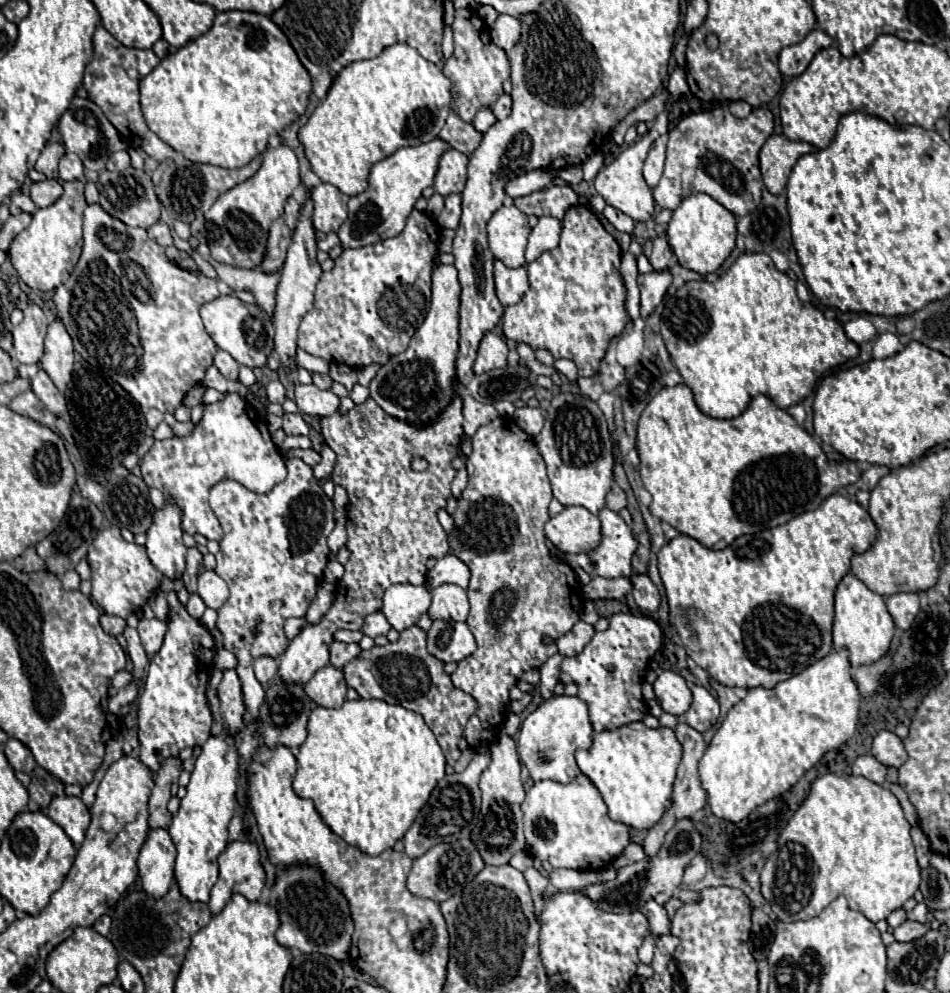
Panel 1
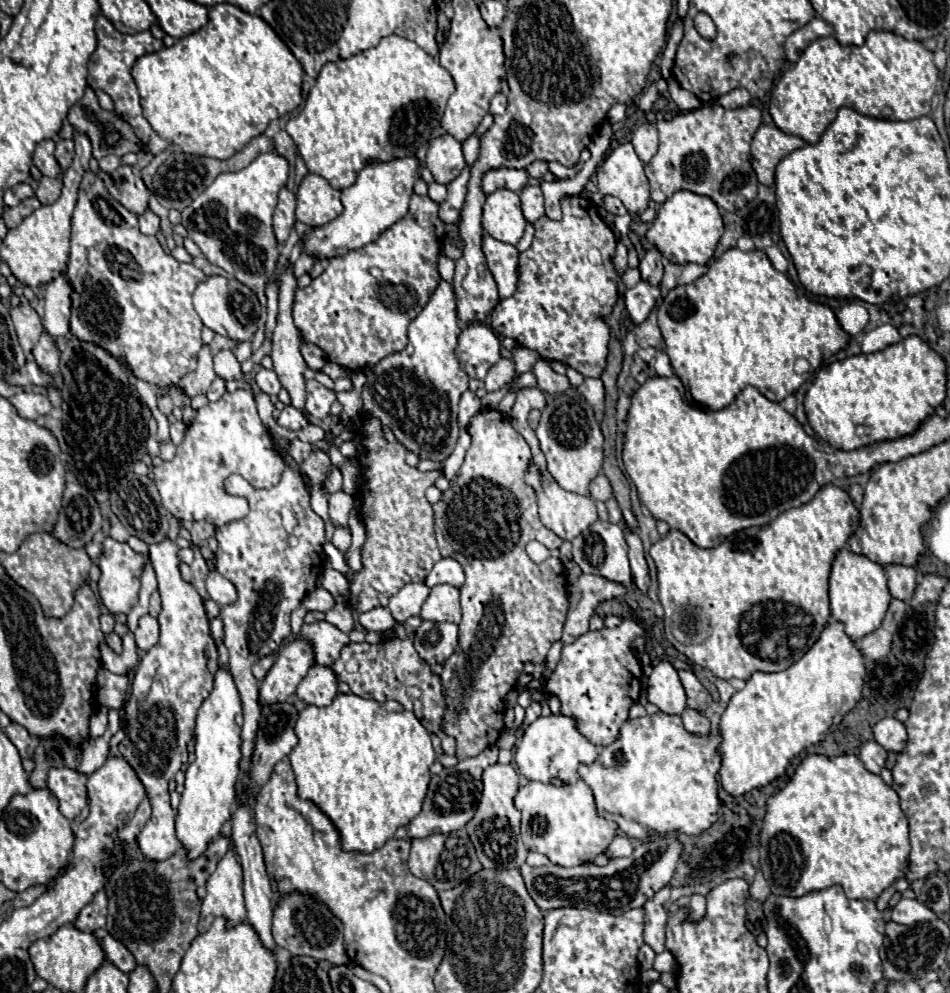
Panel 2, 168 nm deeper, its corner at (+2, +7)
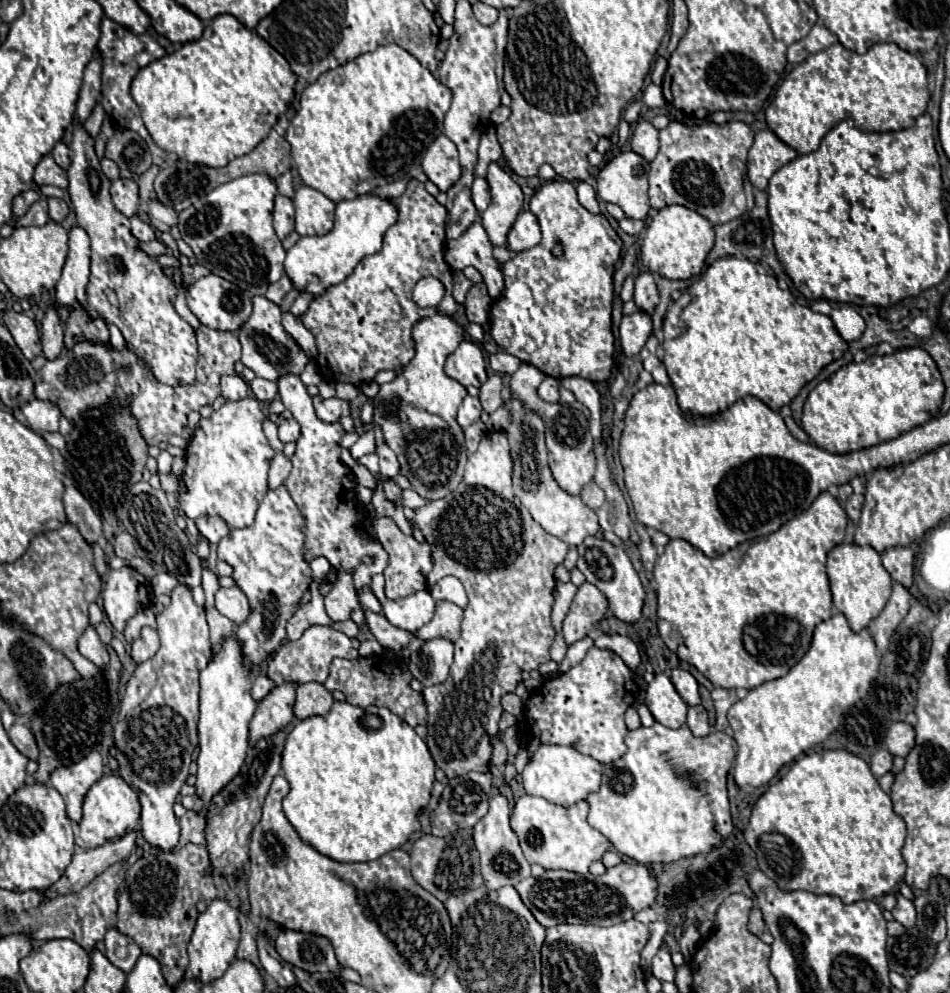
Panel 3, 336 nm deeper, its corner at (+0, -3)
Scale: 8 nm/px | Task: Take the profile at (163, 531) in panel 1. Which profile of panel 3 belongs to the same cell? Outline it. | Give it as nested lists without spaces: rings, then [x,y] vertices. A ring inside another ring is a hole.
[[[182,584],[172,590],[170,598],[172,598],[172,602],[158,616],[160,650],[156,652],[154,658],[138,664],[138,668],[134,670],[134,674],[128,682],[128,688],[126,688],[122,706],[120,706],[120,720],[126,722],[128,732],[134,736],[124,736],[124,746],[128,750],[118,750],[128,760],[126,766],[120,766],[120,776],[132,786],[132,790],[138,794],[140,804],[142,804],[142,816],[140,816],[142,836],[150,846],[164,850],[164,852],[174,850],[178,844],[178,838],[180,838],[180,826],[172,812],[172,806],[174,806],[174,800],[176,800],[182,784],[188,778],[192,754],[198,746],[196,724],[198,724],[200,670],[204,670],[212,658],[204,608],[192,600],[192,592]]]

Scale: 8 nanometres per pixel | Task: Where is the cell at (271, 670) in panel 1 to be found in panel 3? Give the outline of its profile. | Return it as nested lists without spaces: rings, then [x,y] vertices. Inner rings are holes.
[[[260,674],[260,676],[254,678],[254,684],[252,684],[252,698],[254,698],[254,700],[262,700],[272,688],[274,688],[274,682],[272,682],[266,674]]]

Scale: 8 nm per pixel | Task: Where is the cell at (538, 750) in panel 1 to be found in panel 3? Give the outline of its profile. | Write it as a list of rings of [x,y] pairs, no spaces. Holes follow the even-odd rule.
[[[540,744],[540,748],[532,754],[530,762],[522,772],[524,790],[532,796],[542,796],[560,806],[572,806],[584,800],[590,792],[598,790],[602,776],[602,764],[592,756],[580,754],[572,746],[558,746],[558,744]]]

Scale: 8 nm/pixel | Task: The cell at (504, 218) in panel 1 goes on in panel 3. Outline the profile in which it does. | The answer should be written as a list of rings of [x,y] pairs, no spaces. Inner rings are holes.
[[[490,164],[486,180],[490,184],[492,202],[482,212],[482,226],[494,246],[506,246],[508,244],[508,232],[522,210],[522,190],[520,186],[498,166]]]

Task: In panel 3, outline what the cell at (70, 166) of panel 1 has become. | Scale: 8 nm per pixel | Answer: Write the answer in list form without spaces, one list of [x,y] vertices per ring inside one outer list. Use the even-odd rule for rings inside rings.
[[[58,142],[58,144],[54,146],[54,150],[52,150],[52,158],[56,160],[56,164],[58,164],[60,168],[68,170],[68,168],[70,168],[70,162],[72,162],[72,150],[70,150],[64,142]]]

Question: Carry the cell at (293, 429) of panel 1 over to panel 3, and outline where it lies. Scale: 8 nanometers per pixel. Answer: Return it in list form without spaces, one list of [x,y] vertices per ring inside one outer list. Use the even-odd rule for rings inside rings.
[[[294,418],[288,420],[280,420],[278,422],[278,438],[286,444],[286,442],[296,442],[300,438],[300,424]]]

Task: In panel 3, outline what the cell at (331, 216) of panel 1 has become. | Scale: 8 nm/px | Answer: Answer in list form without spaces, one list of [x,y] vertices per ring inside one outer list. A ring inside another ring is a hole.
[[[300,186],[294,196],[296,208],[296,232],[300,236],[324,236],[334,226],[336,204],[322,192]]]

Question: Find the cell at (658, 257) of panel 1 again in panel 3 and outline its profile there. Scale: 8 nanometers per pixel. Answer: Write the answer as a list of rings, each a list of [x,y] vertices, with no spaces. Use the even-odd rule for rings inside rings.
[[[642,272],[638,278],[636,278],[636,288],[634,288],[634,302],[640,310],[646,310],[648,314],[654,312],[656,304],[660,302],[660,296],[658,296],[658,286],[656,286],[656,280],[652,276],[652,272]]]

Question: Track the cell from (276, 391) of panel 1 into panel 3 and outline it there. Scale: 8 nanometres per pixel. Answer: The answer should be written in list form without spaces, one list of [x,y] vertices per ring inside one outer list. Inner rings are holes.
[[[254,378],[250,382],[250,388],[254,392],[254,396],[260,400],[260,402],[272,402],[278,394],[278,386],[276,382],[272,380],[264,380],[264,378]]]

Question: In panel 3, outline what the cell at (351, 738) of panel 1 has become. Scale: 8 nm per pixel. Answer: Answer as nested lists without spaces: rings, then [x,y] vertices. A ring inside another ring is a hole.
[[[334,702],[332,710],[326,716],[310,716],[306,720],[300,720],[292,728],[292,732],[286,740],[286,746],[284,746],[284,754],[282,754],[282,770],[290,784],[290,794],[284,798],[284,814],[290,820],[290,824],[294,826],[294,830],[300,834],[300,838],[336,862],[372,862],[372,860],[380,858],[382,854],[386,854],[394,848],[400,848],[412,832],[420,830],[418,812],[428,804],[436,766],[434,766],[434,760],[430,756],[426,742],[416,734],[416,730],[412,726],[402,722],[388,708],[378,708],[378,706],[360,708],[360,706],[352,706],[348,702]]]

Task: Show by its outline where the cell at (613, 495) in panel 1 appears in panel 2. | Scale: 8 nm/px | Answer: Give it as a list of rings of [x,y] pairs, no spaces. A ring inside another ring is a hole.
[[[598,474],[598,476],[592,480],[592,484],[590,484],[590,498],[592,498],[592,500],[602,500],[602,502],[606,502],[606,500],[612,498],[612,496],[614,496],[614,492],[612,492],[612,486],[610,486],[608,478],[606,478],[604,474]]]

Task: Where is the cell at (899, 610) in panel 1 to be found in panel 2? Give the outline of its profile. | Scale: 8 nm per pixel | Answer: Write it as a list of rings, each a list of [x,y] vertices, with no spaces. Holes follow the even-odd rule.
[[[888,564],[886,576],[888,576],[890,594],[894,598],[908,602],[914,596],[914,586],[916,586],[916,568],[914,566]]]

